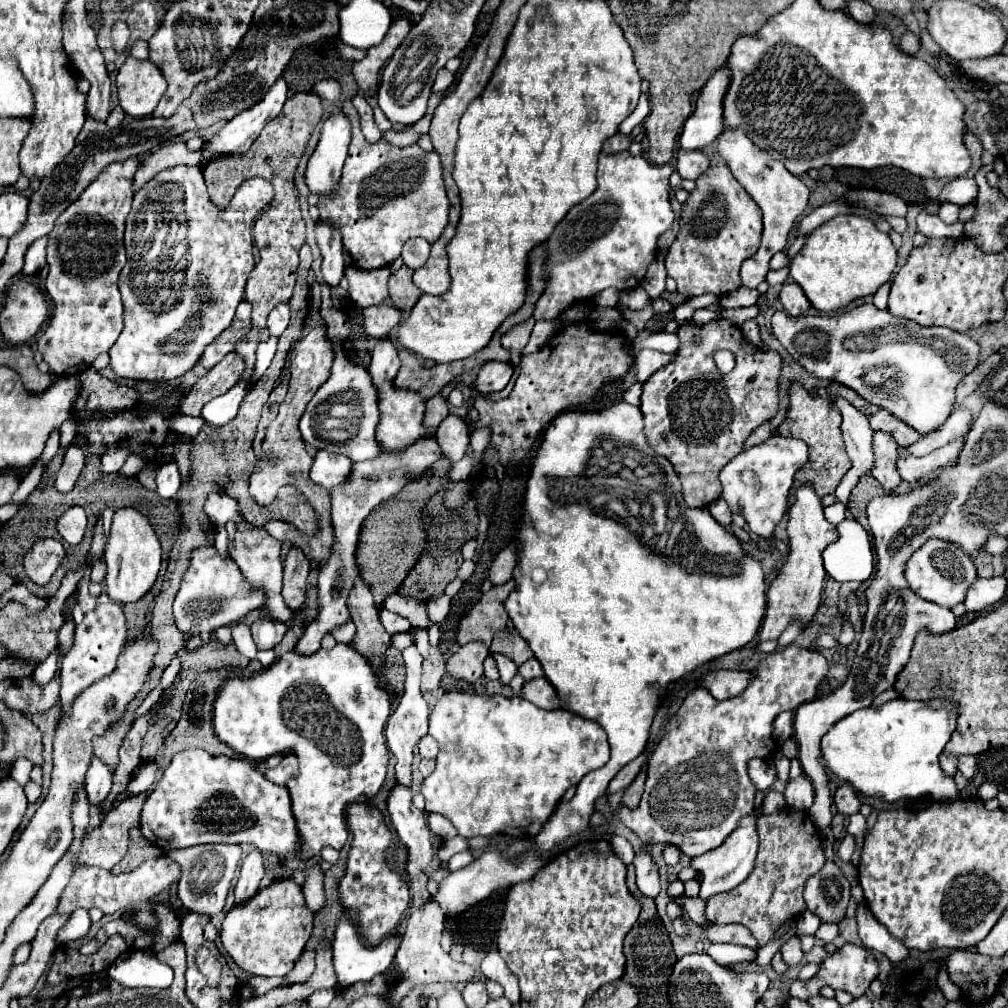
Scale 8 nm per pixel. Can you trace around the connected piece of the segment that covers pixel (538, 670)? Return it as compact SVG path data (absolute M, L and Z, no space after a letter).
M530 658L528 662L524 662L524 664L518 668L518 674L520 674L526 682L528 682L528 680L534 680L534 678L544 676L542 666L540 666L540 662L538 662L536 658Z

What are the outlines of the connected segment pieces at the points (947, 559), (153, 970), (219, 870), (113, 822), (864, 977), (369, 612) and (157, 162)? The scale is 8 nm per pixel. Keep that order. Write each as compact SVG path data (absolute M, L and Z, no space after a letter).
M928 540L908 560L906 578L908 578L908 584L912 586L912 590L920 598L924 598L928 602L936 602L944 608L954 608L964 602L968 588L978 578L978 572L976 572L972 558L960 546L950 544L950 542L940 542L940 540Z
M132 950L120 956L108 968L108 976L126 988L146 986L146 988L164 989L172 984L174 972L164 962L160 962L152 952Z
M200 844L184 850L168 850L168 856L176 860L182 868L182 878L178 882L178 896L182 904L190 912L198 912L206 916L214 916L222 912L228 894L228 884L234 878L240 854L242 848L238 844Z
M142 792L142 794L138 794L138 796L130 798L130 800L120 802L118 806L114 806L104 816L104 820L102 820L102 824L98 828L86 832L84 842L82 842L82 850L80 850L80 854L76 858L76 864L78 866L86 864L86 866L98 866L98 868L112 870L112 866L116 866L122 860L122 856L126 854L126 850L128 850L128 832L130 832L130 828L140 826L140 812L142 812L142 804L144 804L146 796L148 796L148 792Z
M844 944L840 950L836 950L832 956L828 956L820 964L820 972L816 974L816 978L812 978L808 982L800 982L800 980L792 982L790 994L794 998L808 1000L808 998L816 996L822 986L832 986L834 990L846 990L856 998L856 996L862 996L870 988L872 980L876 980L878 974L880 974L880 968L878 968L878 962L876 962L872 950L868 950L864 946L856 946L856 944Z
M362 578L354 582L346 604L350 610L350 618L356 624L354 648L366 658L378 658L380 652L384 654L384 650L390 646L390 634L380 624L372 592Z
M184 144L162 146L156 152L152 152L148 156L148 160L142 160L140 170L134 174L132 186L134 186L134 190L138 190L162 170L174 168L176 164L198 164L198 162L200 162L200 152L190 152L190 150L186 150Z

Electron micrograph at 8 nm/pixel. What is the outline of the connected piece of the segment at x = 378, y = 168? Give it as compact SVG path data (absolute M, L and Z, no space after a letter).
M350 98L344 100L342 112L352 124L352 140L340 188L318 200L320 218L342 232L342 244L358 268L384 268L400 256L408 238L420 236L432 244L448 224L450 204L444 190L440 156L436 152L424 152L418 144L396 148L384 138L370 144L360 134L360 118Z

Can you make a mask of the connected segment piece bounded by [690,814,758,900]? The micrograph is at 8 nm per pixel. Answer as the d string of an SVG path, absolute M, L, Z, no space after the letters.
M756 814L744 816L740 822L740 828L736 828L730 838L724 842L724 846L710 850L708 854L702 854L700 858L690 860L692 868L696 868L700 872L700 898L710 898L716 896L720 892L730 892L732 888L736 888L740 882L744 882L748 878L748 874L752 872L754 866L754 858L758 852L758 840L756 840Z

